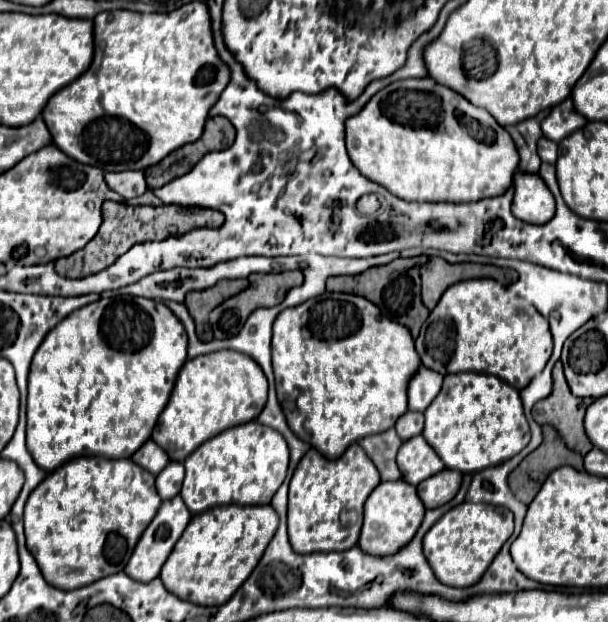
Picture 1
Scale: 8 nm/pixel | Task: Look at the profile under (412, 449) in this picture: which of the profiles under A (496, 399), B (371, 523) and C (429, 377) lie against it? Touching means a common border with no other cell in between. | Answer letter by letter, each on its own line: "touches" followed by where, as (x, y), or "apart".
A: touches (434, 450)
B: touches (409, 482)
C: apart

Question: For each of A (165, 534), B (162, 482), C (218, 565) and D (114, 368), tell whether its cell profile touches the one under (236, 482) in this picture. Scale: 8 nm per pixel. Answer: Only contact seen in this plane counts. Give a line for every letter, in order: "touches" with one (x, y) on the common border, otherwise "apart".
A: touches (185, 504)
B: touches (183, 478)
C: touches (232, 503)
D: apart

